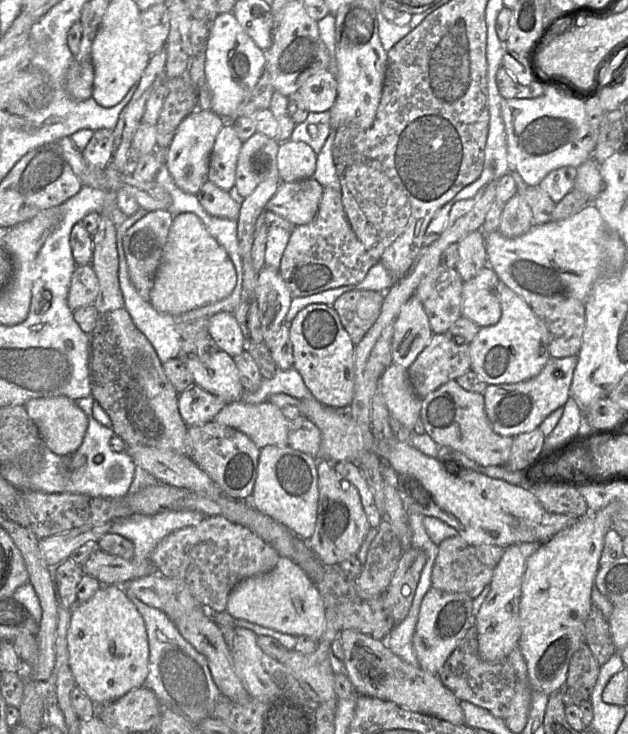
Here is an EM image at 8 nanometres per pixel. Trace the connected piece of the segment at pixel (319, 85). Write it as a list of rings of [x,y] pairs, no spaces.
[[[329,69],[310,76],[298,89],[309,112],[326,112],[336,99],[337,83]]]

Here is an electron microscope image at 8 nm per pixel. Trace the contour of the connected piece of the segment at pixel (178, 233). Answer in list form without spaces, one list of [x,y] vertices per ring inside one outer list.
[[[192,213],[174,215],[150,293],[149,300],[154,309],[178,316],[226,298],[235,285],[232,261],[201,220]]]

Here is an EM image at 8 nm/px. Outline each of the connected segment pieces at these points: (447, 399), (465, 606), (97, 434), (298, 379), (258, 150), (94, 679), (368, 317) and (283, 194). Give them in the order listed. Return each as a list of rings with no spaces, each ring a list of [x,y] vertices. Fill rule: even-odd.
[[[450,380],[422,398],[420,419],[424,424],[426,434],[438,445],[448,446],[463,453],[479,466],[503,466],[510,455],[514,437],[501,436],[493,430],[485,411],[483,393],[467,391],[456,380]]]
[[[431,587],[424,596],[413,635],[413,647],[418,665],[429,673],[439,675],[443,664],[463,638],[467,630],[474,625],[475,614],[472,611],[473,598],[462,593],[447,593]]]
[[[92,396],[74,400],[76,405],[86,414],[88,419],[88,427],[84,440],[77,450],[79,453],[86,456],[86,463],[76,470],[69,470],[66,467],[69,456],[54,454],[44,445],[41,467],[31,476],[31,490],[45,493],[62,492],[84,494],[91,497],[103,498],[118,498],[128,494],[136,465],[126,450],[115,452],[110,448],[109,440],[115,433],[111,427],[100,424],[93,417],[92,406],[94,401]],[[112,466],[121,467],[121,478],[110,479],[110,468]]]
[[[292,367],[287,370],[277,369],[271,379],[262,378],[259,388],[253,392],[245,391],[242,400],[247,404],[260,404],[278,393],[284,393],[300,400],[313,398],[299,372]]]
[[[258,132],[243,142],[237,158],[233,188],[233,192],[238,198],[245,199],[256,186],[265,180],[279,179],[276,159],[279,144],[276,139],[271,139]]]
[[[102,585],[89,600],[72,608],[67,650],[76,686],[97,707],[144,685],[149,662],[145,623],[122,585]]]
[[[353,290],[343,293],[332,305],[354,345],[358,344],[379,317],[384,293]]]
[[[312,177],[294,182],[280,182],[265,210],[273,212],[294,226],[310,223],[317,214],[323,187]]]

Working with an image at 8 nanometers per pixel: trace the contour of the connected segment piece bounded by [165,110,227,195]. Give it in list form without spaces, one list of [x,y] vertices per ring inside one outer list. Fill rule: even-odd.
[[[196,110],[181,121],[165,153],[165,164],[178,188],[195,195],[208,181],[209,158],[215,138],[227,121],[211,110]]]

